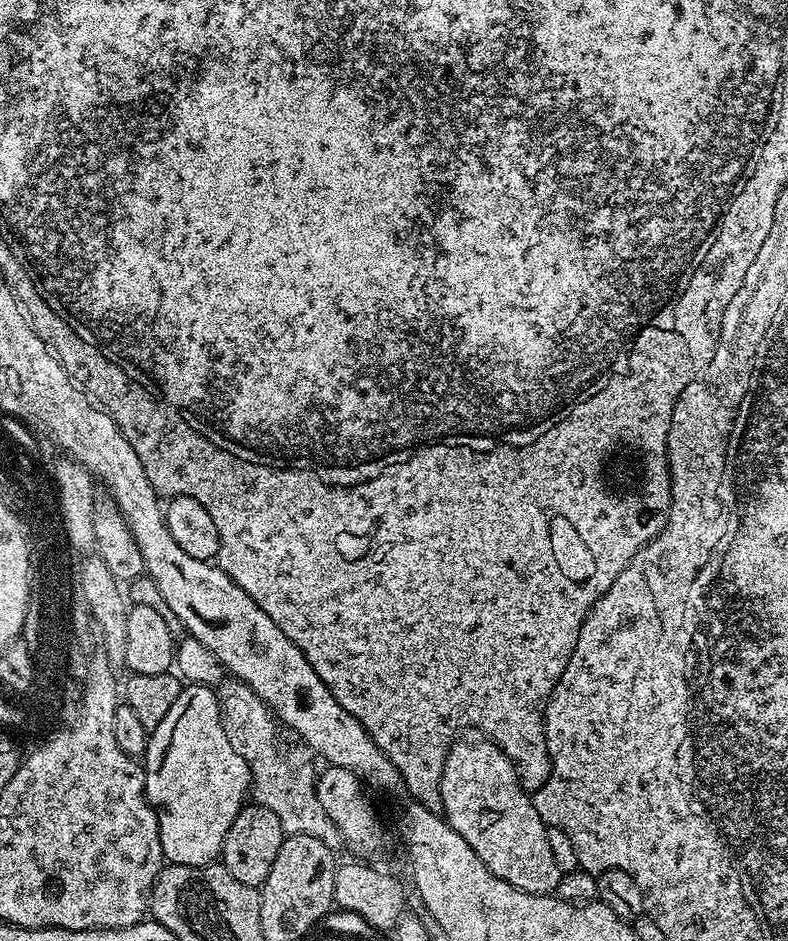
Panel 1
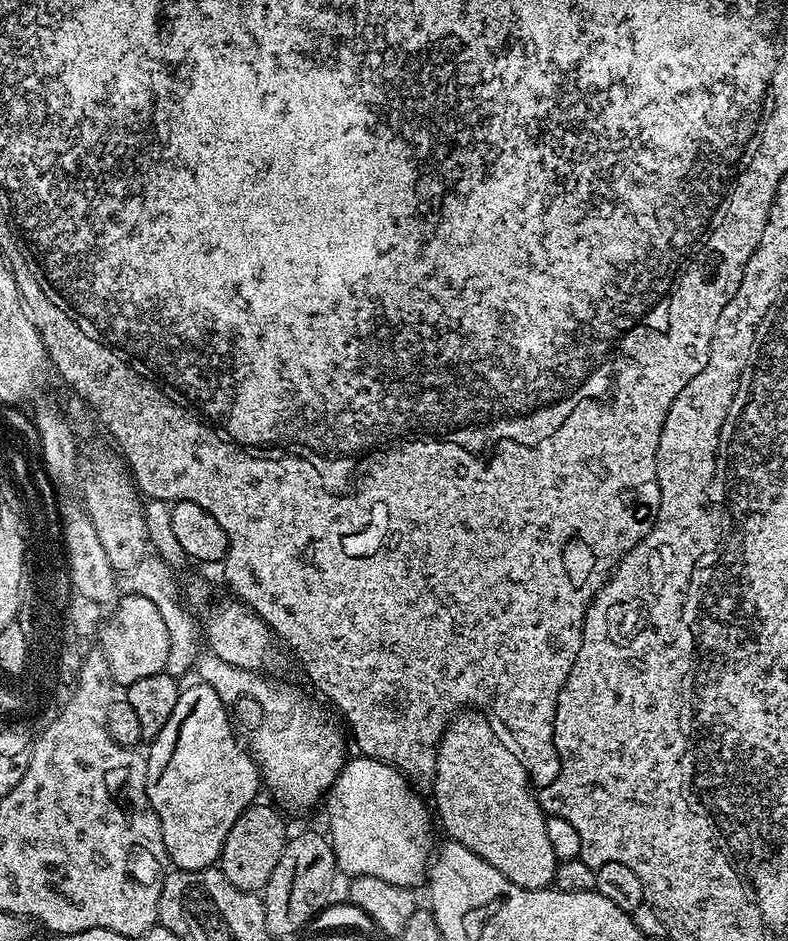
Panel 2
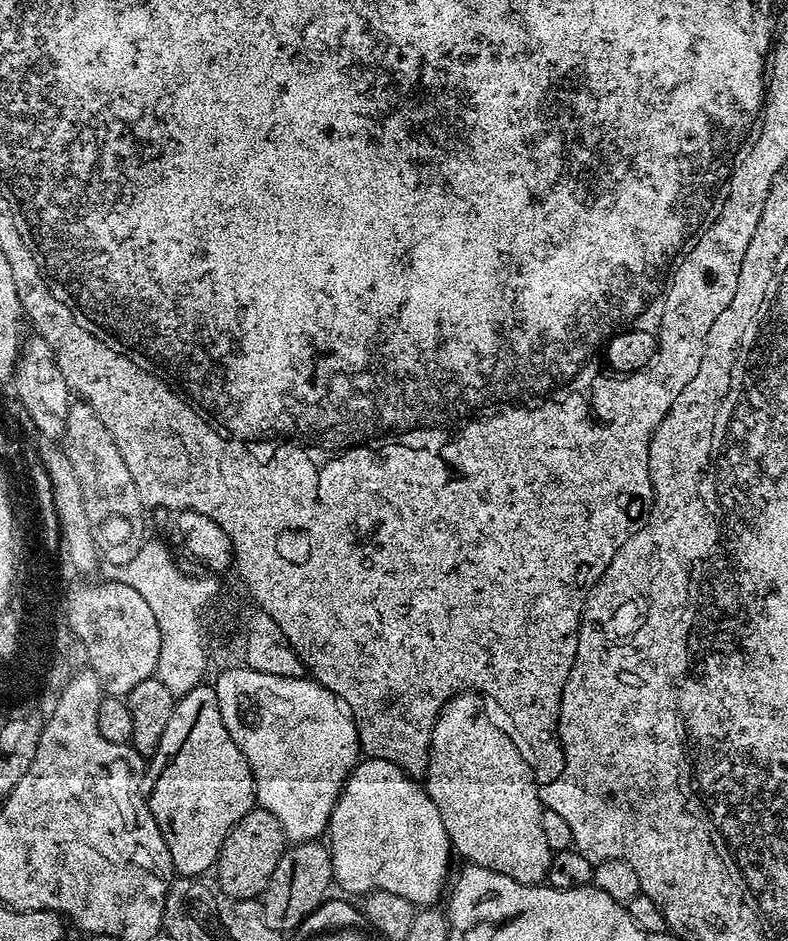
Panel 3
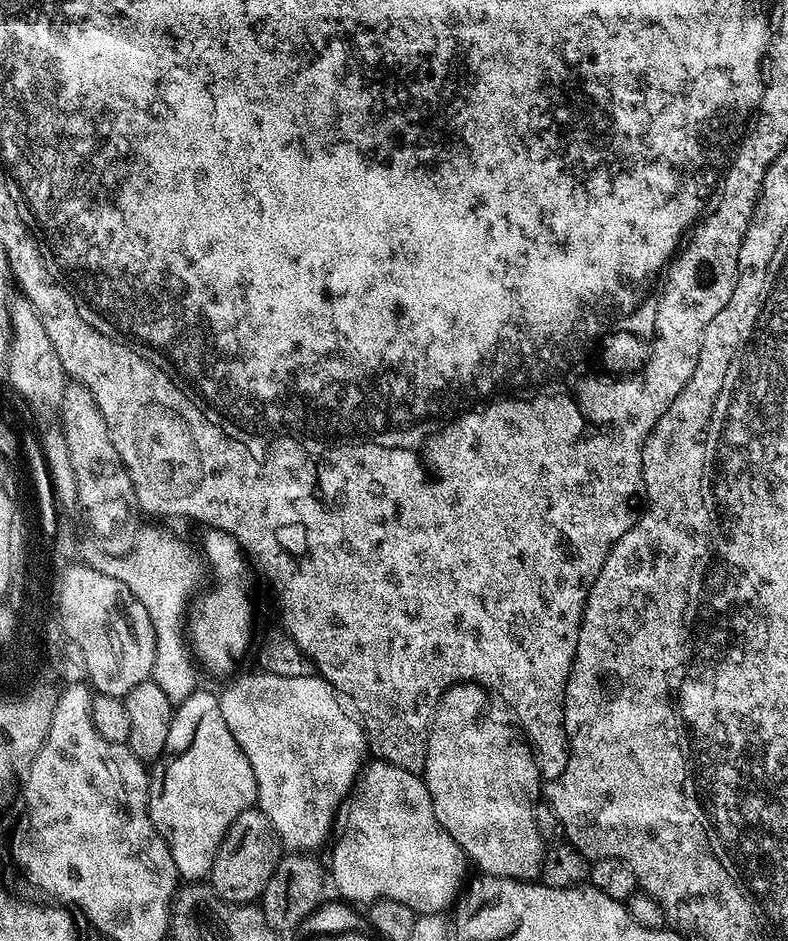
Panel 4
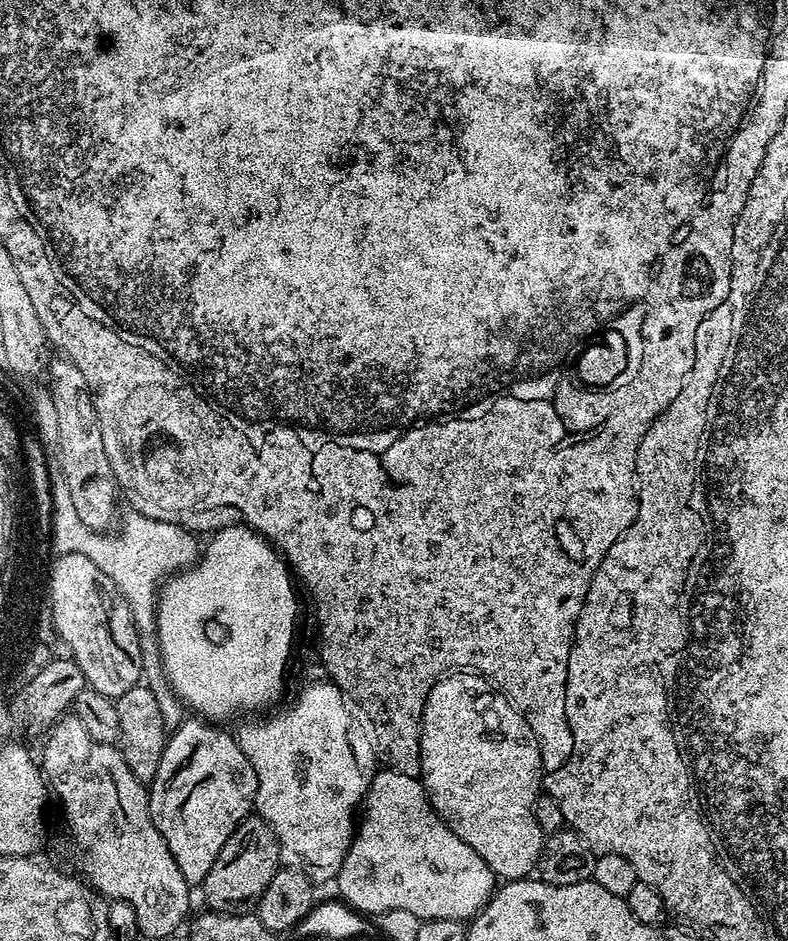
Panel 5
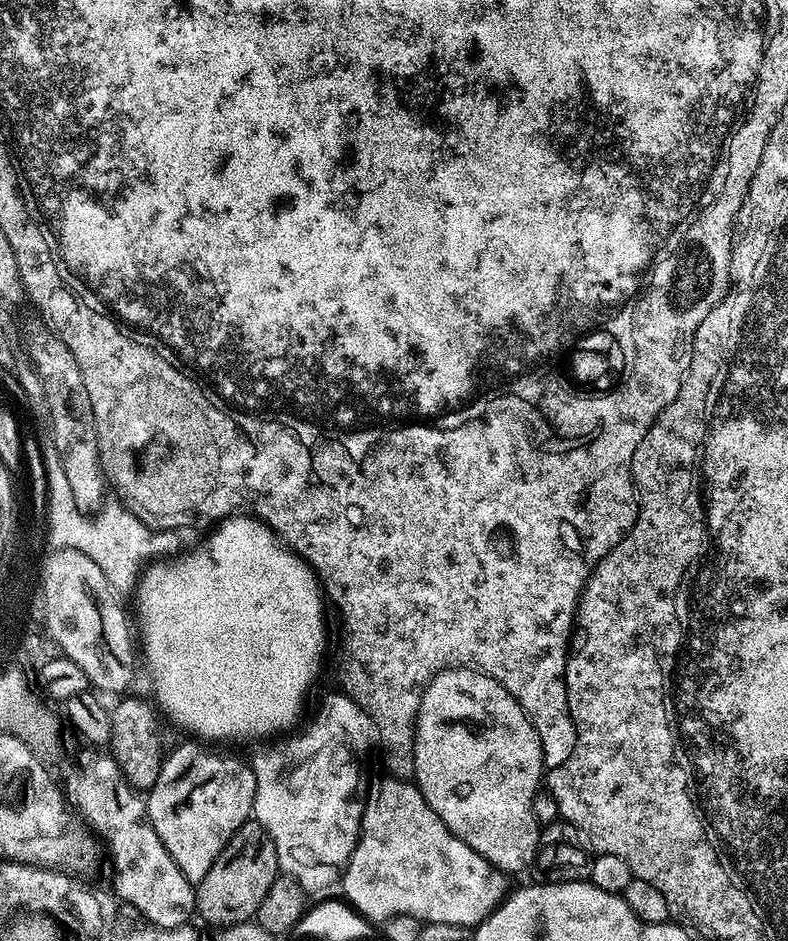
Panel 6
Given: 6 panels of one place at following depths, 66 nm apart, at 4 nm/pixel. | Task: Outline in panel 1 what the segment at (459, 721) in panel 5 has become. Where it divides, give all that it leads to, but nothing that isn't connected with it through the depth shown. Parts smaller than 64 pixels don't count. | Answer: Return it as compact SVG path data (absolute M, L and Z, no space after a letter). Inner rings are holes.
M460 738L453 743L448 750L448 757L444 763L442 770L442 782L440 783L440 797L442 798L442 815L448 821L448 825L454 830L458 830L458 834L462 834L462 838L466 838L466 842L470 842L470 850L474 850L474 854L478 854L478 858L482 858L482 862L492 871L495 876L502 878L502 882L510 882L510 886L514 886L523 892L530 894L538 894L539 896L547 896L555 893L561 873L558 870L558 862L554 862L554 853L550 850L550 838L548 837L548 825L542 822L542 818L538 814L538 810L532 804L532 796L525 792L520 784L520 773L512 759L501 750L498 744L492 743L487 738L476 738L480 740L464 740Z

